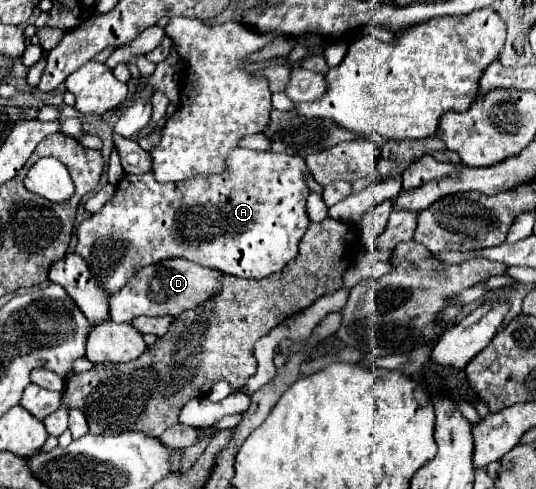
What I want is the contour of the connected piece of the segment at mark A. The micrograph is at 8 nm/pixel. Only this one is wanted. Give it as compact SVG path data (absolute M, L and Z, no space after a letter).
M236 147L226 157L224 173L198 175L190 181L166 185L154 181L150 171L146 175L124 175L126 179L116 185L114 197L76 227L78 243L74 253L86 259L92 277L108 297L118 293L138 269L174 257L238 277L262 279L280 273L286 263L298 255L298 243L310 223L306 215L310 189L304 183L304 171L308 171L308 167L298 155Z

